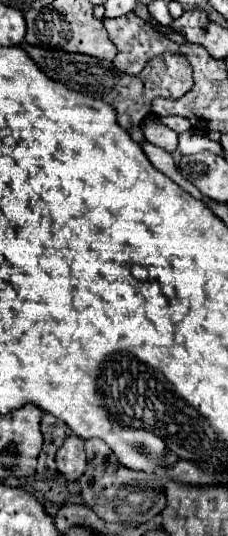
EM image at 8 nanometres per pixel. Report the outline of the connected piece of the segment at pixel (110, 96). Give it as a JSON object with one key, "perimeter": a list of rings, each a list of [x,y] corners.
{"perimeter":[[[23,43],[21,47],[25,49],[25,53],[37,63],[37,67],[49,79],[63,83],[71,91],[77,91],[77,93],[101,99],[101,101],[109,103],[111,107],[115,107],[117,123],[123,129],[133,129],[147,115],[151,115],[149,105],[151,105],[153,99],[157,99],[157,97],[179,99],[187,91],[191,91],[191,87],[193,87],[193,75],[191,75],[193,69],[191,69],[189,61],[183,55],[177,55],[177,53],[165,53],[165,55],[153,57],[139,75],[131,77],[131,75],[115,71],[109,61],[101,61],[101,59],[95,59],[95,57],[89,57],[89,55],[51,51],[51,49],[35,47],[35,45],[29,45],[29,43]]]}

